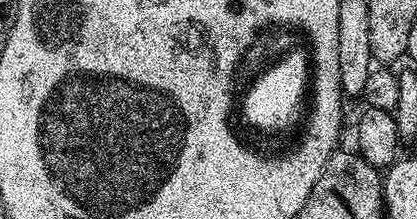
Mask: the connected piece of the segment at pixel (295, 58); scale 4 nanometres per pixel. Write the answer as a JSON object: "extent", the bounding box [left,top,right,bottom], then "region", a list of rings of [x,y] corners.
{"extent":[244,49,312,132],"region":[[[302,49],[286,56],[284,54],[269,66],[249,88],[244,98],[244,116],[252,127],[262,132],[284,132],[303,117],[312,78],[312,64],[309,55]]]}

